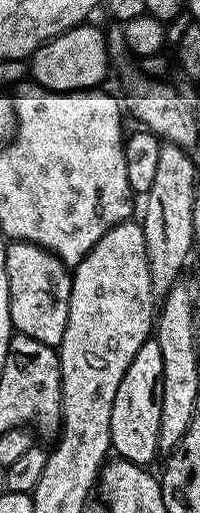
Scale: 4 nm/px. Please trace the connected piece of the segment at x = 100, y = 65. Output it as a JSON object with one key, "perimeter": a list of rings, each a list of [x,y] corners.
{"perimeter":[[[91,23],[75,26],[74,29],[57,35],[52,41],[40,45],[29,58],[29,77],[42,89],[52,89],[55,93],[91,91],[107,77],[109,60],[107,39],[104,30],[94,29]]]}

